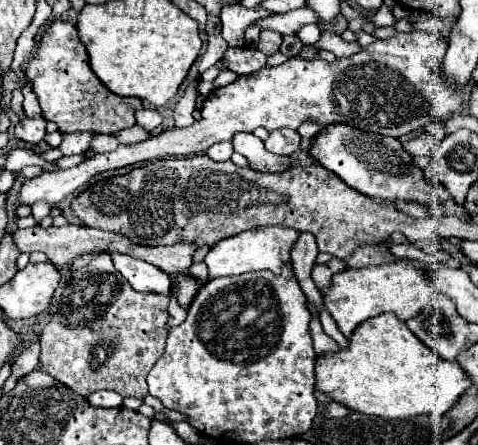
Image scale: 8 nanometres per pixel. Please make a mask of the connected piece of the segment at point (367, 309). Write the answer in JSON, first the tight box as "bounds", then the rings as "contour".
{"bounds":[322,259,440,337],"contour":[[[400,259],[390,265],[346,269],[342,273],[336,273],[330,281],[330,287],[322,293],[322,299],[342,335],[350,337],[360,323],[386,311],[398,315],[400,321],[416,317],[422,309],[432,305],[432,297],[436,293],[440,291],[426,281],[426,275],[418,267],[414,267],[408,259]]]}

